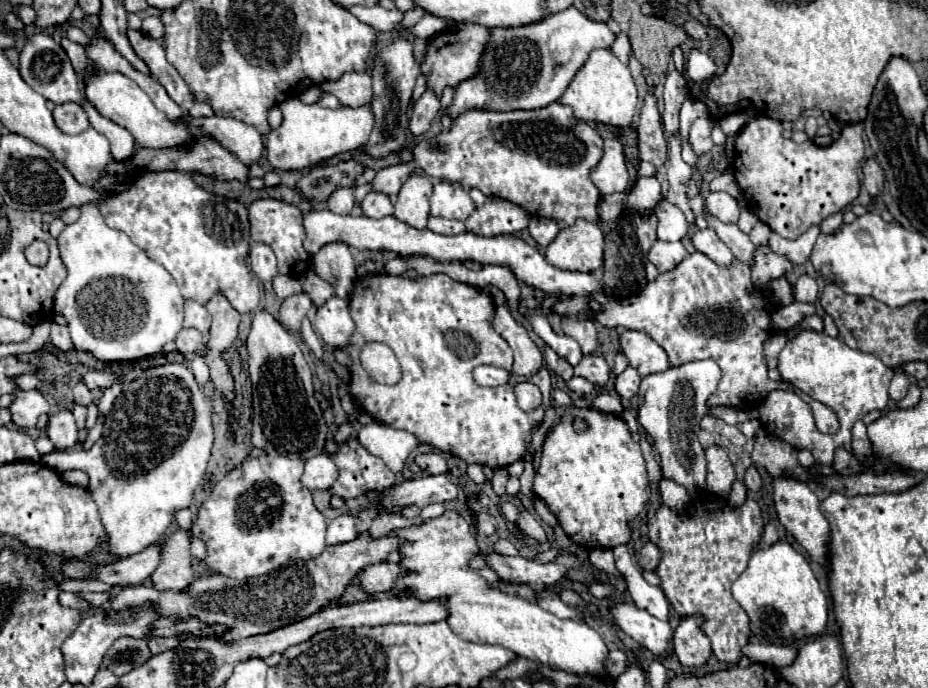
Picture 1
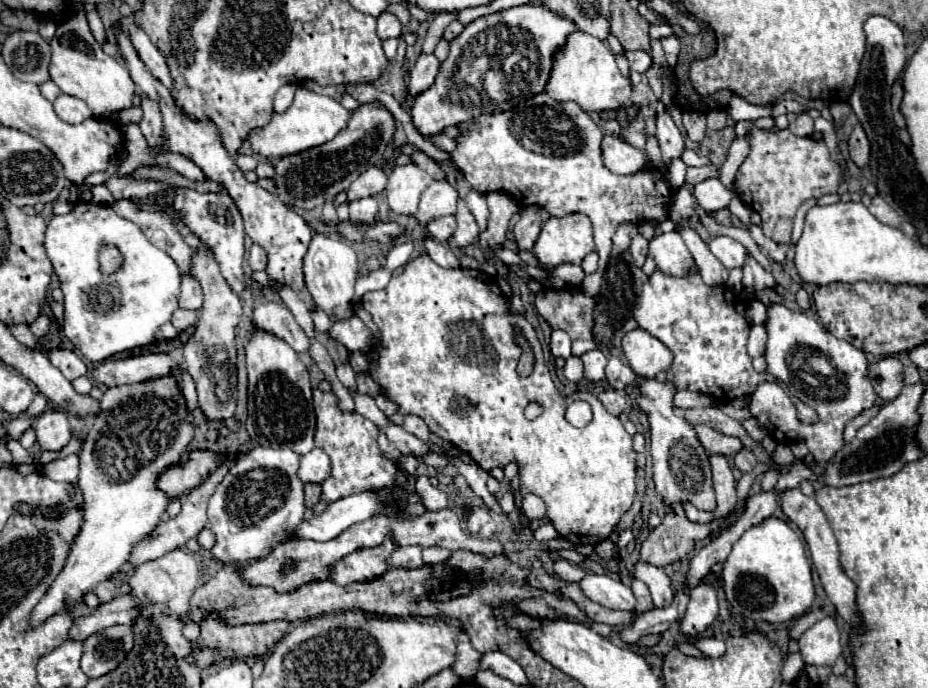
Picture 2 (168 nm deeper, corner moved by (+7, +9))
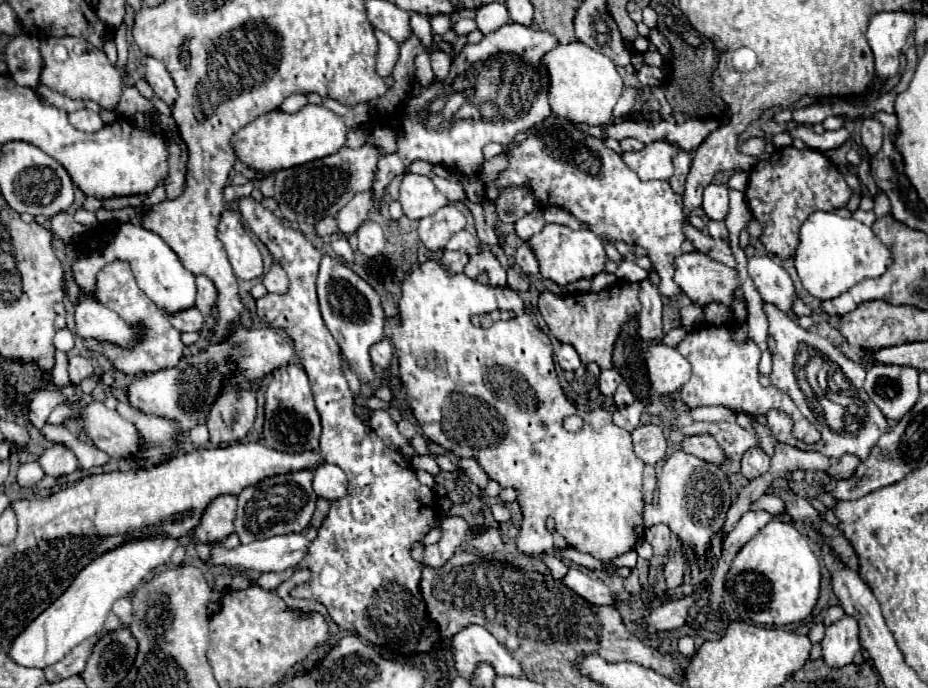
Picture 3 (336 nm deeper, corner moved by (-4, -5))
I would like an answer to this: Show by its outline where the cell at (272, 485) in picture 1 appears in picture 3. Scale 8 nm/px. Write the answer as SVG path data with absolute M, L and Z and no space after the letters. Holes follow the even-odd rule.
M308 468L270 476L254 486L244 488L238 494L238 510L234 518L234 532L238 534L240 544L250 544L254 540L264 540L272 536L304 532L312 520L316 498L318 496L312 490L312 470Z

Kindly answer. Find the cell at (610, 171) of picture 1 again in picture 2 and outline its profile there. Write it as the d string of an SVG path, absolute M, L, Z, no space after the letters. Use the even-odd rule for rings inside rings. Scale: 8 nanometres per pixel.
M605 134L603 136L603 160L613 174L635 174L649 166L649 154L635 146Z

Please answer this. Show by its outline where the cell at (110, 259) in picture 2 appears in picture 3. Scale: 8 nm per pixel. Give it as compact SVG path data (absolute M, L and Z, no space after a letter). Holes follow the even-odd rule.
M114 260L98 272L96 280L98 280L98 292L96 292L98 300L104 306L116 310L124 320L128 320L132 324L140 324L146 330L144 330L144 336L136 342L136 348L132 348L132 350L116 348L114 344L96 344L96 340L82 340L82 344L88 350L104 354L114 364L116 370L120 370L128 376L140 376L140 374L158 372L158 370L176 366L180 362L182 350L184 350L184 344L180 340L180 332L170 324L166 314L160 312L160 308L152 300L148 300L148 296L138 288L136 278L130 270L130 264L126 260Z

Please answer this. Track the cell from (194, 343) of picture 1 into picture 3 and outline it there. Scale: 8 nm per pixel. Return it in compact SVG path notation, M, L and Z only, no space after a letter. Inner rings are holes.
M190 308L190 310L184 310L184 312L178 312L176 316L168 316L168 320L172 322L172 326L180 332L200 332L202 324L204 324L204 316L196 310L196 308Z

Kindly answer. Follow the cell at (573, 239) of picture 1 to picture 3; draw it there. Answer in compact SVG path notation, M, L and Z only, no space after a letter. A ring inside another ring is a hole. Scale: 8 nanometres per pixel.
M546 224L542 232L534 234L528 240L536 252L536 258L540 262L540 274L544 278L554 280L560 286L566 286L570 282L576 282L580 278L592 278L598 272L602 272L606 262L606 252L602 240L588 228L572 230L568 226L558 224Z

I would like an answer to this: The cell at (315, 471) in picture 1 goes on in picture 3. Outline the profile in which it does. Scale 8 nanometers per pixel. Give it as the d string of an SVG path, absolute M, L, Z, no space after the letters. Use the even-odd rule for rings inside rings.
M322 462L320 466L314 468L312 488L320 498L326 498L330 502L338 500L346 494L346 486L348 486L346 474L336 464Z

